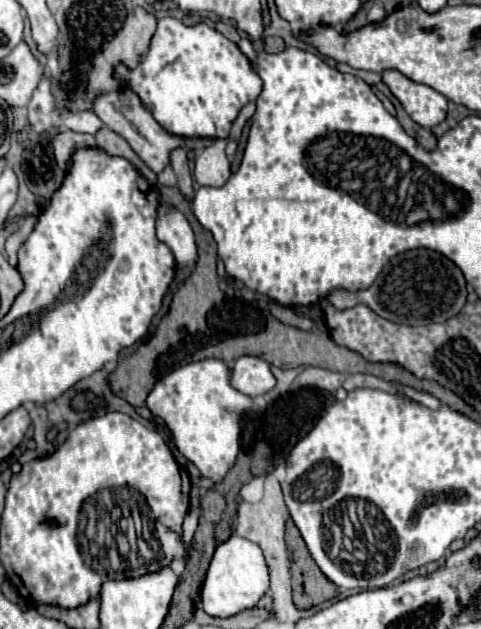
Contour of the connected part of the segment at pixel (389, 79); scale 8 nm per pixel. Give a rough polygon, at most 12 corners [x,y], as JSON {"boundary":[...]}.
{"boundary":[[390,69],[392,95],[422,127],[446,119],[448,99]]}

